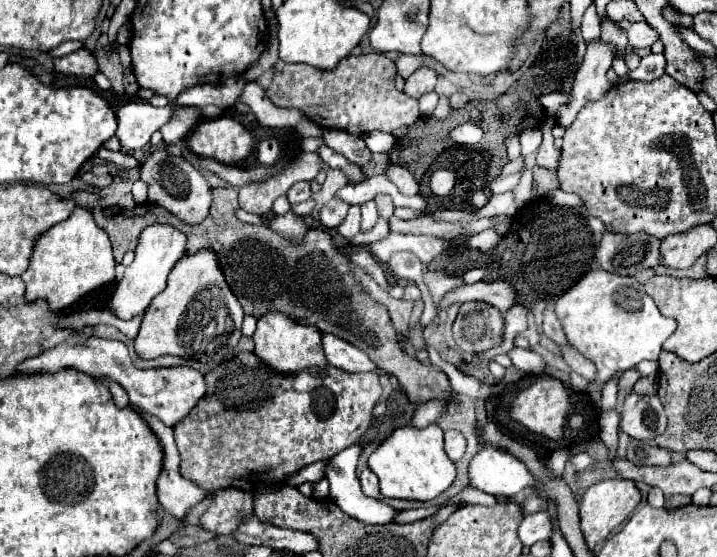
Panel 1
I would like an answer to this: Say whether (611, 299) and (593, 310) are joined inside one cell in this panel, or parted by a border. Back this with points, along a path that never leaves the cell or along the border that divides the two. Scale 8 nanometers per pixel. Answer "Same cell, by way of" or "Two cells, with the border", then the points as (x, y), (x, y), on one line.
Same cell, by way of (602, 307)

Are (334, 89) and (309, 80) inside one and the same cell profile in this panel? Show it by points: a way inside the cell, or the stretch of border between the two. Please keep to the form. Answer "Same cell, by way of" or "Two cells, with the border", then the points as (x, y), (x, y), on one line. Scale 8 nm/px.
Same cell, by way of (321, 94)

